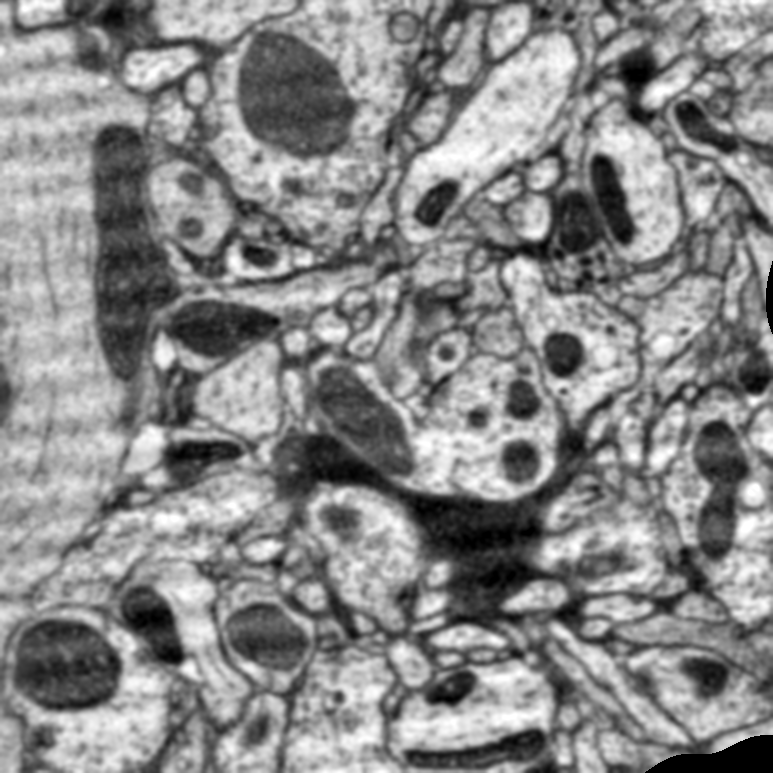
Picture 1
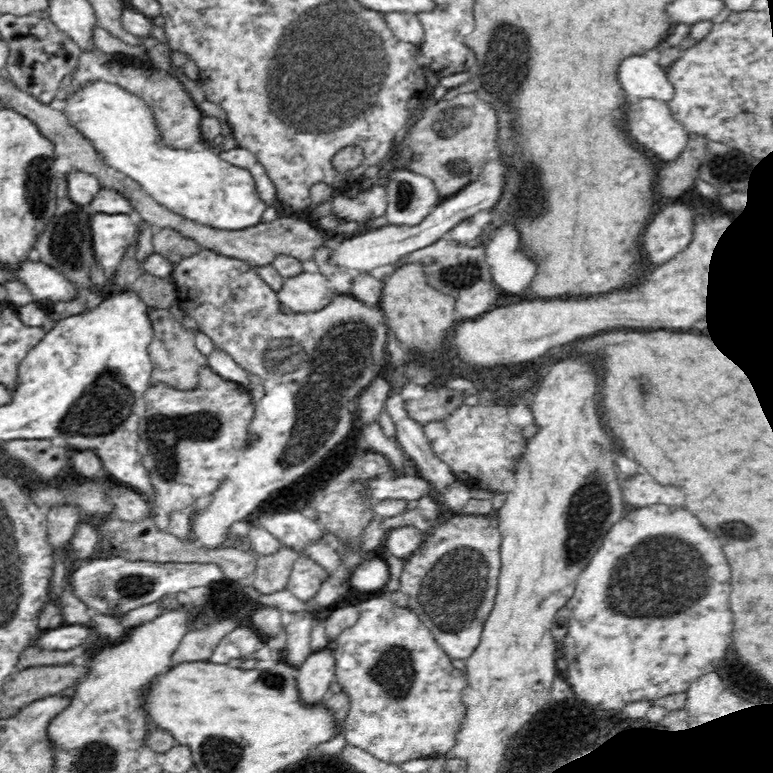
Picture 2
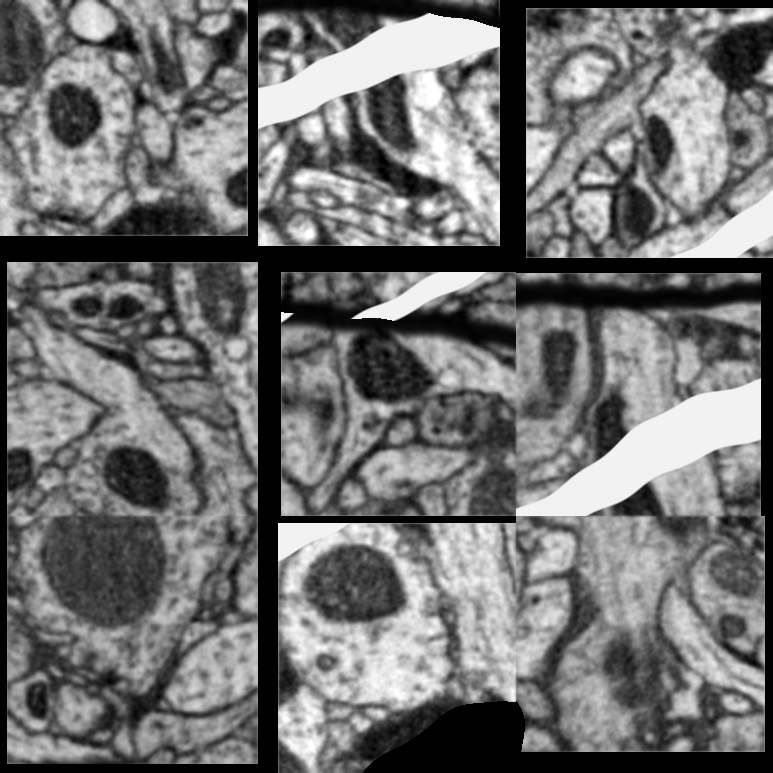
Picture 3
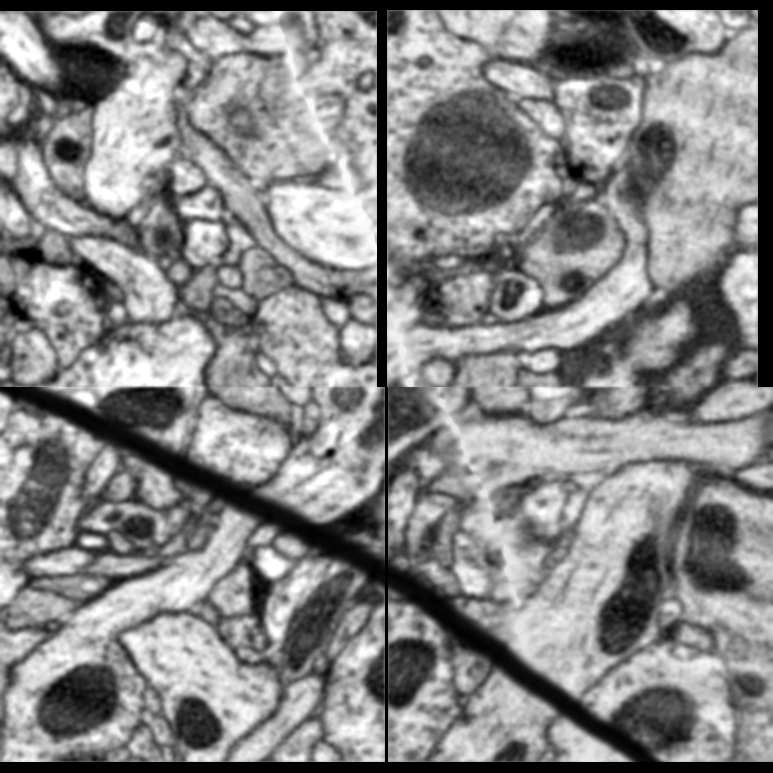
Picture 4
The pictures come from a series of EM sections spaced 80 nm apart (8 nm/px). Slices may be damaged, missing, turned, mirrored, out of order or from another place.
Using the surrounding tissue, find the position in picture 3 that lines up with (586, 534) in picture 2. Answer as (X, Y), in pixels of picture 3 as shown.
(420, 528)

